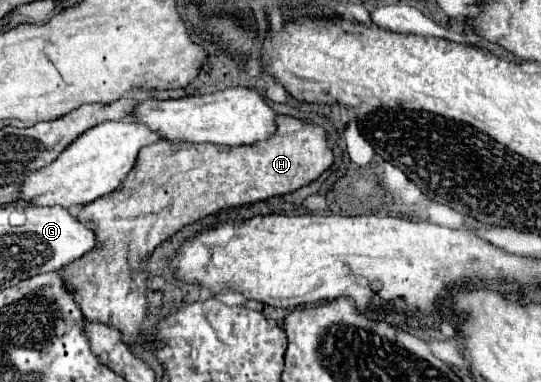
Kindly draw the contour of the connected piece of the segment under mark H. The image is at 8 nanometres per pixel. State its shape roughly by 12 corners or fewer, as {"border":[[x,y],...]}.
{"border":[[325,128],[159,144],[77,212],[103,248],[65,266],[89,322],[145,334],[145,256],[221,208],[333,166]]}

